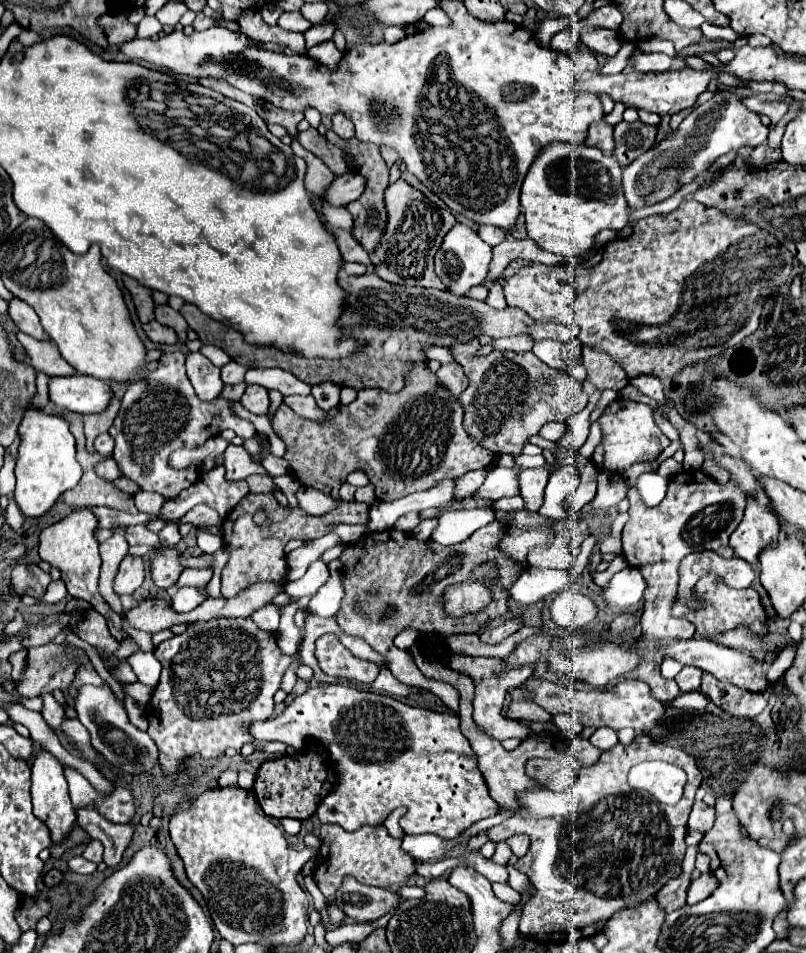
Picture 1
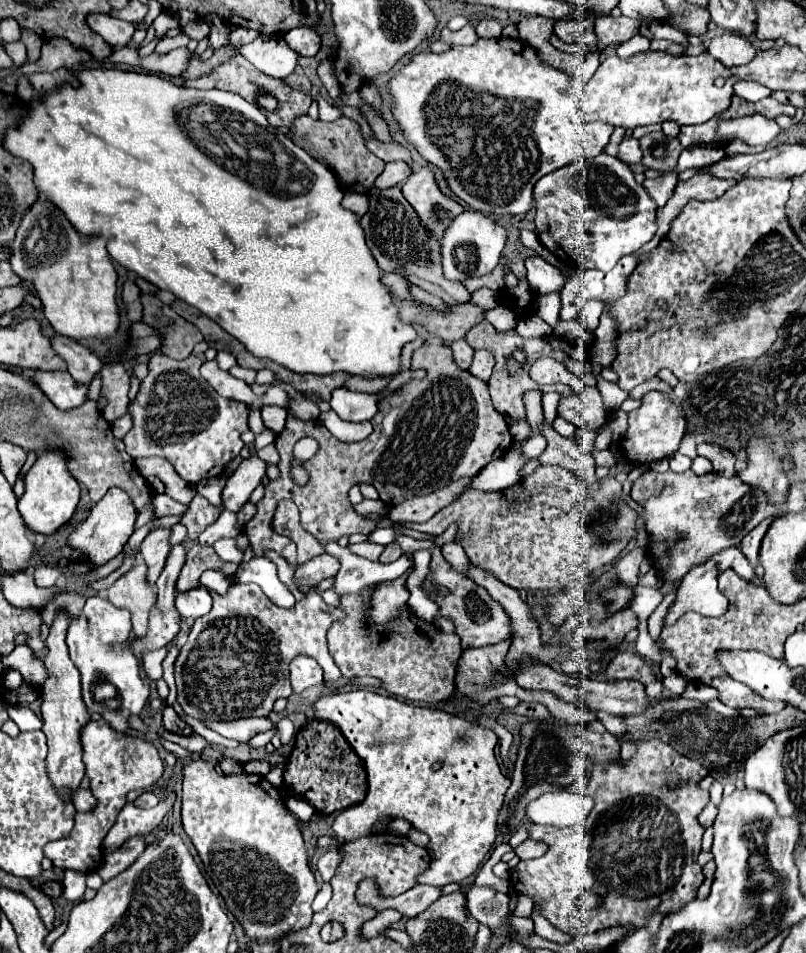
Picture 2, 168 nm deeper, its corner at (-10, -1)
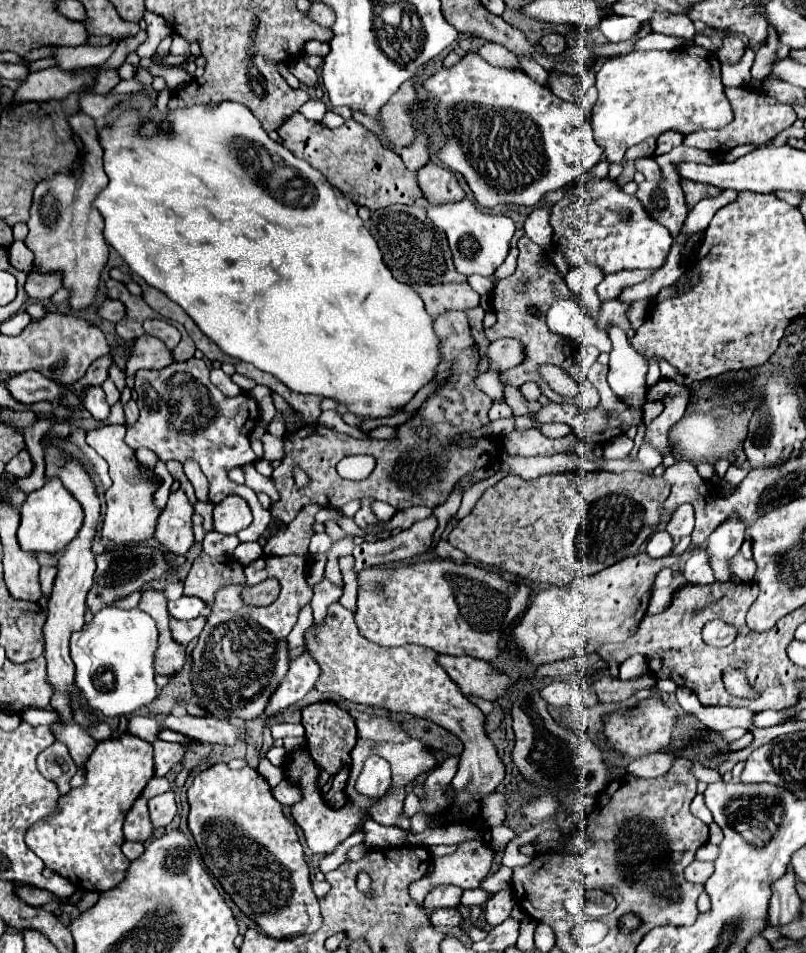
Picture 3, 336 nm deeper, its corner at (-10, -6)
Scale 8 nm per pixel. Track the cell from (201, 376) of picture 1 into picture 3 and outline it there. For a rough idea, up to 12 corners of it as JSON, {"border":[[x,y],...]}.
{"border":[[222,370],[210,372],[210,382],[224,396],[240,396],[242,388]]}

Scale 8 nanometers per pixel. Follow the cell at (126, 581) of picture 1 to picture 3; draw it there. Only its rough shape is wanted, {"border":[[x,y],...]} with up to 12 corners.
{"border":[[170,494],[154,538],[174,556],[194,544],[192,504]]}

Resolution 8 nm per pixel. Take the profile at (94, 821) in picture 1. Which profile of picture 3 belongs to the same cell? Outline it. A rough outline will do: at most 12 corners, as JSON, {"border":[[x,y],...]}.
{"border":[[54,742],[38,756],[38,770],[70,792],[72,764],[64,744]]}

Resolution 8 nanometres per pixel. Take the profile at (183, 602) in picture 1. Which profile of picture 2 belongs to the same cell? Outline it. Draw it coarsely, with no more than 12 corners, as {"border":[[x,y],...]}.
{"border":[[204,587],[178,593],[176,611],[198,619],[212,607]]}

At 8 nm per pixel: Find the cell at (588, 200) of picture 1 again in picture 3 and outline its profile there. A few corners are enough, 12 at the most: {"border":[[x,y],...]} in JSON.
{"border":[[610,176],[550,208],[570,268],[660,268],[670,232]]}

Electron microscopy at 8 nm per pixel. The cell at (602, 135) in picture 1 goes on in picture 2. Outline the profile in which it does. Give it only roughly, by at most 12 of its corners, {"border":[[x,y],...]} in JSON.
{"border":[[624,137],[618,159],[632,165],[642,163],[638,139]]}

